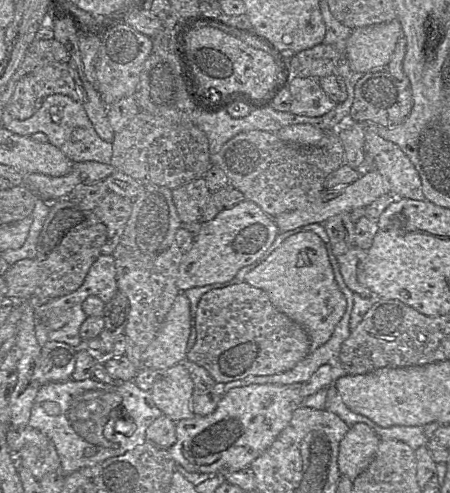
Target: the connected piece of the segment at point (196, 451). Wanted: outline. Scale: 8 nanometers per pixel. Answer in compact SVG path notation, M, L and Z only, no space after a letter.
M250 384L225 392L214 412L176 422L177 440L168 452L189 472L224 475L249 468L291 420L295 406L287 398L287 386Z

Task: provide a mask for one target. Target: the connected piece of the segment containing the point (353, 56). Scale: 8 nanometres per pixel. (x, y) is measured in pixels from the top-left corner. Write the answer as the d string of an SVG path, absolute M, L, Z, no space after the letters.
M399 20L373 24L366 27L353 28L346 42L346 58L350 68L355 72L366 73L389 62L397 40L402 37Z

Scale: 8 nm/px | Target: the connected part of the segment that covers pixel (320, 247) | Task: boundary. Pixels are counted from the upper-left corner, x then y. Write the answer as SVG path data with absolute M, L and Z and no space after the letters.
M312 231L299 232L285 239L246 275L244 282L264 291L278 311L306 330L311 352L329 340L347 307L346 297L335 280L325 244Z

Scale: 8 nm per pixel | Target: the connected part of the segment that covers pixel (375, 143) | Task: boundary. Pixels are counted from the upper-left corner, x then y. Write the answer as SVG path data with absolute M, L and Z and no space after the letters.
M365 131L365 153L371 156L397 198L425 201L421 178L409 157L396 144L374 131Z

